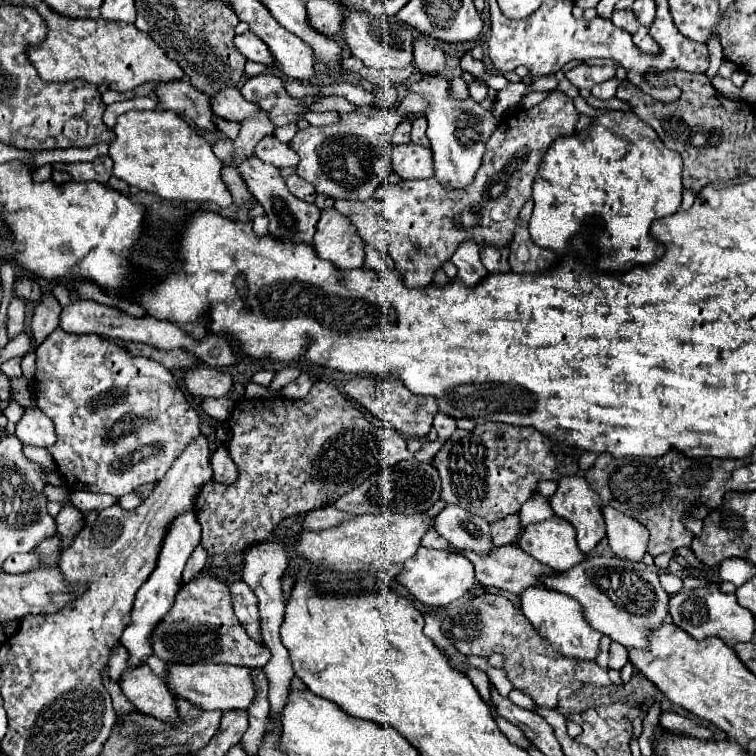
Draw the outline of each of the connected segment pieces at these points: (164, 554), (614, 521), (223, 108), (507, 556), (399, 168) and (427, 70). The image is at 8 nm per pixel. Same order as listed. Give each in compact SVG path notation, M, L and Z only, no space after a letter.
M194 511L180 513L176 519L172 519L168 523L164 539L162 539L162 547L160 547L156 569L152 571L152 575L148 577L148 581L138 589L136 601L134 601L134 609L132 609L132 621L126 627L126 631L122 633L122 645L130 653L128 667L138 667L152 653L152 649L148 647L148 635L152 633L154 623L158 623L170 611L170 607L174 603L174 595L176 595L176 591L180 589L180 583L182 583L184 565L186 565L190 553L198 545L200 545L200 523L196 523Z
M602 507L604 521L606 521L606 537L610 543L610 549L624 559L630 561L642 561L648 547L650 531L642 527L636 519L612 509Z
M224 89L220 91L220 95L214 95L210 99L212 111L216 117L226 119L226 121L234 121L234 123L242 123L248 117L254 117L260 107L254 103L248 103L238 89Z
M508 545L508 547L498 547L496 551L492 551L490 555L486 557L478 557L470 551L460 551L462 555L466 555L472 563L474 563L474 569L476 569L476 579L486 585L486 587L498 587L498 589L504 589L504 591L510 591L510 593L522 593L526 591L528 587L546 587L544 585L544 579L550 577L550 575L560 575L556 571L552 571L550 567L544 567L542 563L538 563L536 559L528 557L526 553L520 551L518 545Z
M416 143L394 145L390 159L392 159L392 169L402 179L432 177L432 151L428 147L422 147Z
M424 39L414 41L414 63L424 77L446 71L446 57L438 45L428 45Z

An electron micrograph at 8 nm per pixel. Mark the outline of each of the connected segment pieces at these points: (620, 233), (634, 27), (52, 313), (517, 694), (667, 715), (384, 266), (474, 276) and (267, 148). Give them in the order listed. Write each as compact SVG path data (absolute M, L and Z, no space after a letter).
M608 111L596 117L584 133L560 137L552 143L542 159L538 177L532 187L534 213L530 219L530 237L538 247L566 255L572 237L586 239L590 249L596 247L594 267L604 273L624 273L636 265L646 265L664 255L664 245L658 243L650 227L654 221L668 217L682 203L682 159L656 135L656 131L634 113Z
M614 11L612 23L614 23L616 27L620 27L620 29L626 29L626 31L632 33L632 35L640 29L640 23L636 21L636 17L634 17L632 11Z
M46 293L42 301L36 305L32 317L32 337L36 345L40 345L40 341L44 341L54 329L58 329L60 311L62 307L52 293Z
M512 689L512 691L509 693L509 699L514 704L530 711L535 711L538 707L537 704L528 695L517 689Z
M664 711L660 715L660 729L662 733L670 733L670 735L686 735L686 737L694 737L694 739L712 739L712 731L708 731L706 727L700 727L696 723L692 723L690 719L672 713L672 711Z
M364 247L364 249L366 249L366 269L394 271L394 263L392 263L392 257L388 253L370 251L370 247Z
M462 243L456 255L452 255L452 263L458 267L458 279L466 287L476 287L488 275L486 267L480 263L478 251L480 249L476 249L474 243Z
M264 137L258 145L256 145L256 157L262 159L264 163L270 163L278 169L282 167L296 167L298 165L298 155L296 151L292 151L288 145L280 143L276 137Z

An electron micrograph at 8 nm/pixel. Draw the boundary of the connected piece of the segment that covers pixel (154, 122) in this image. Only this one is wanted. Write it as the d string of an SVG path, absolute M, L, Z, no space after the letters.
M128 111L118 117L114 133L116 133L116 141L110 145L110 151L108 151L110 159L114 161L114 177L142 191L160 195L162 199L214 201L220 209L226 209L234 203L226 183L220 177L220 171L224 165L214 155L208 141L200 137L196 131L192 131L190 125L184 119L180 119L176 113L172 111Z

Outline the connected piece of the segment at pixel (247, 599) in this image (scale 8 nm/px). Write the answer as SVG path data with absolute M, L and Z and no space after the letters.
M234 581L230 585L230 593L232 593L236 617L240 619L240 623L244 623L244 627L248 627L248 635L252 635L254 639L260 639L256 595L252 593L252 589L244 581Z

